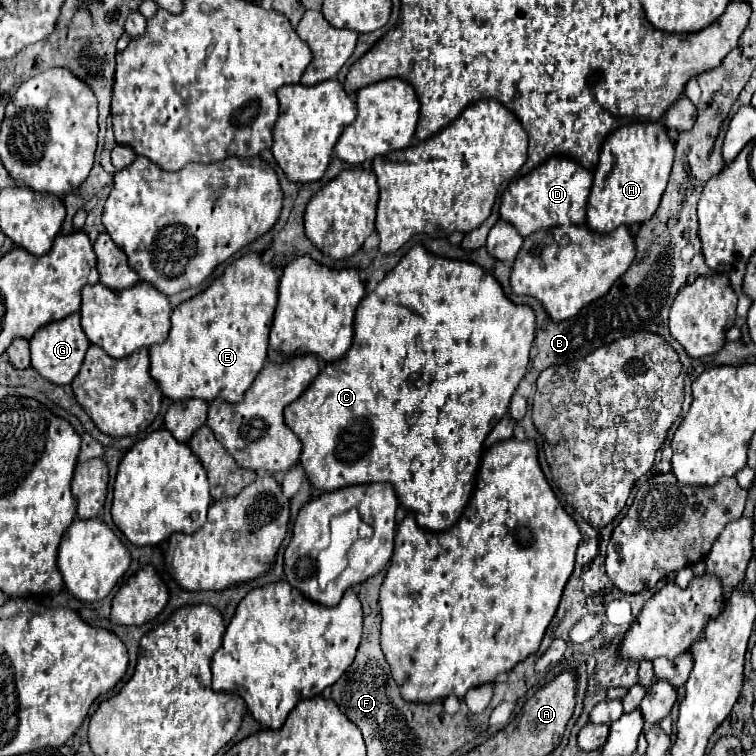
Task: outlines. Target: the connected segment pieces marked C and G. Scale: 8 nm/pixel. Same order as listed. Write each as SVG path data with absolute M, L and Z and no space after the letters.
M415 244L401 258L401 262L377 284L377 288L361 300L355 312L355 336L349 352L341 360L325 364L319 376L309 384L309 388L293 404L285 408L285 422L305 446L299 462L305 466L307 478L317 490L323 490L323 492L331 492L351 484L389 482L393 484L401 506L415 512L417 524L421 524L421 528L427 528L433 532L449 530L459 520L465 504L473 494L477 468L481 466L481 456L483 456L483 442L487 434L495 428L495 424L507 414L509 402L517 390L517 384L527 372L533 340L535 340L535 310L525 304L513 304L505 296L495 276L489 276L485 268L477 268L477 264L435 256L425 246Z
M77 312L39 328L29 342L31 342L31 366L53 384L69 384L81 370L85 352L89 348L89 340L81 328L81 318Z

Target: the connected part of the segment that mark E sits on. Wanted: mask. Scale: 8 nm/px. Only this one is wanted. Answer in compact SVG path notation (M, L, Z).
M249 252L229 264L225 272L207 290L179 304L171 314L171 330L167 340L149 348L151 376L155 378L163 394L175 402L187 398L201 398L207 402L223 398L231 404L241 402L267 360L269 330L277 308L277 288L279 274L275 272L275 268L263 262L261 254Z

